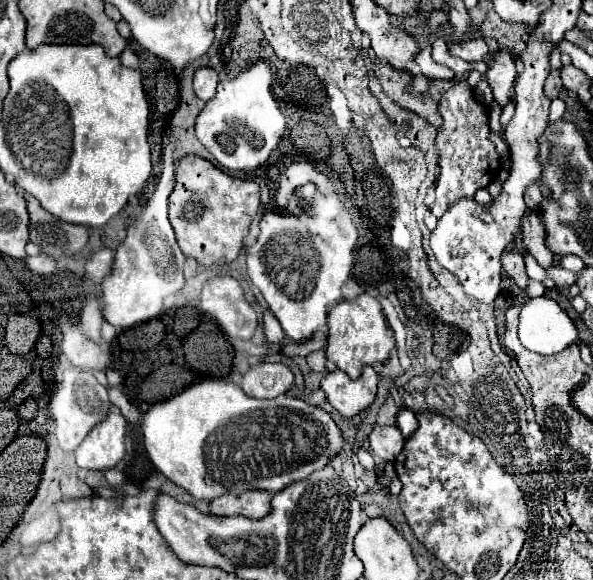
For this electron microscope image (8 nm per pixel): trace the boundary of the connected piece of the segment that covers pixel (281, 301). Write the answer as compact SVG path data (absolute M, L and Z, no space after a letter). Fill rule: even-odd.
M294 163L286 167L280 177L290 183L292 179L304 179L304 185L316 185L316 193L312 203L308 203L306 211L300 215L262 215L258 223L260 235L246 251L248 277L260 289L270 311L280 321L286 337L304 341L326 325L328 307L342 299L340 287L350 277L352 251L358 231L352 225L348 211L342 207L342 201L334 193L330 179L324 173L318 173L310 163ZM262 241L266 241L266 245L262 245ZM340 251L342 261L338 261Z

